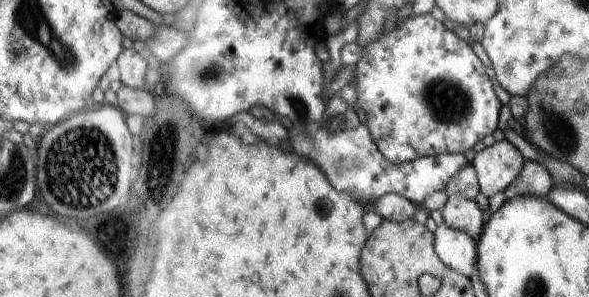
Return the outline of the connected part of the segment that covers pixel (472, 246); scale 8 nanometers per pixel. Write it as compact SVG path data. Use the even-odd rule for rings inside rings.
M441 224L434 232L434 250L448 268L466 278L477 275L477 241L468 233Z

